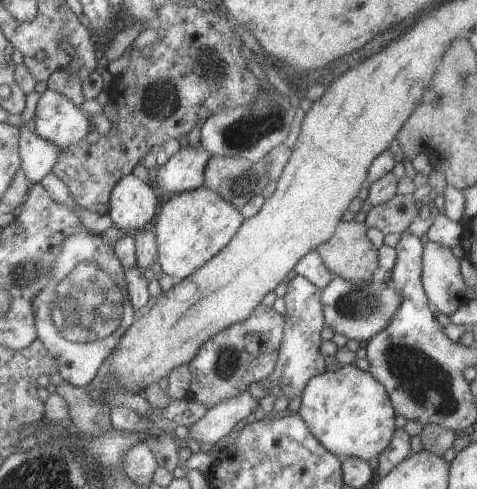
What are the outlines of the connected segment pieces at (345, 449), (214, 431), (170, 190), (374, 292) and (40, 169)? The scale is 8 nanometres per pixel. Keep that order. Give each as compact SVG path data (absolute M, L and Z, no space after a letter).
M343 365L335 372L313 376L301 396L299 415L306 421L312 434L339 458L358 457L369 461L388 448L395 433L394 420L397 416L386 389L370 374L353 365Z
M248 390L237 397L219 402L207 409L203 418L189 427L190 438L198 442L216 444L234 428L244 424L246 418L258 408L259 401Z
M204 145L180 147L155 174L154 184L163 198L204 186L205 168L212 158Z
M333 275L333 279L321 289L326 326L359 343L362 340L369 341L375 334L384 330L389 325L390 315L399 308L401 302L402 295L392 280L383 282L372 279L370 282L350 282L344 277Z
M26 125L21 129L23 167L27 170L30 180L36 184L55 170L63 150L54 140L38 134L37 130L32 132Z

